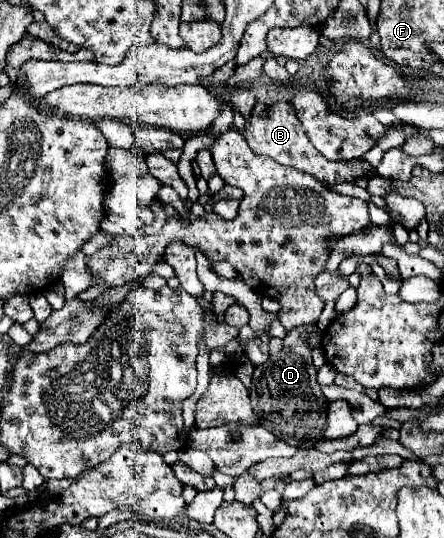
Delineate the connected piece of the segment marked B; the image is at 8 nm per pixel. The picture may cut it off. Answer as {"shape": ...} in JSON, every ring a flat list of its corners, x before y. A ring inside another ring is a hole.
{"shape":[[275,103,271,105,269,109,269,117,267,119,261,119,261,117,251,117,247,119,247,125,243,129,243,135,251,147,253,153,257,155,267,155,271,159,275,159,279,165,285,165,285,167,291,167,291,169,299,169,303,173,309,173,309,175,315,175,319,181,327,183,327,185,337,185,337,183,355,183,357,179,361,177,371,177,375,171,373,167,363,161,363,159,353,159,353,161,329,161,327,157,323,157,315,147,313,143,309,141,309,137,305,135,297,115,295,115,295,109,291,103]]}

